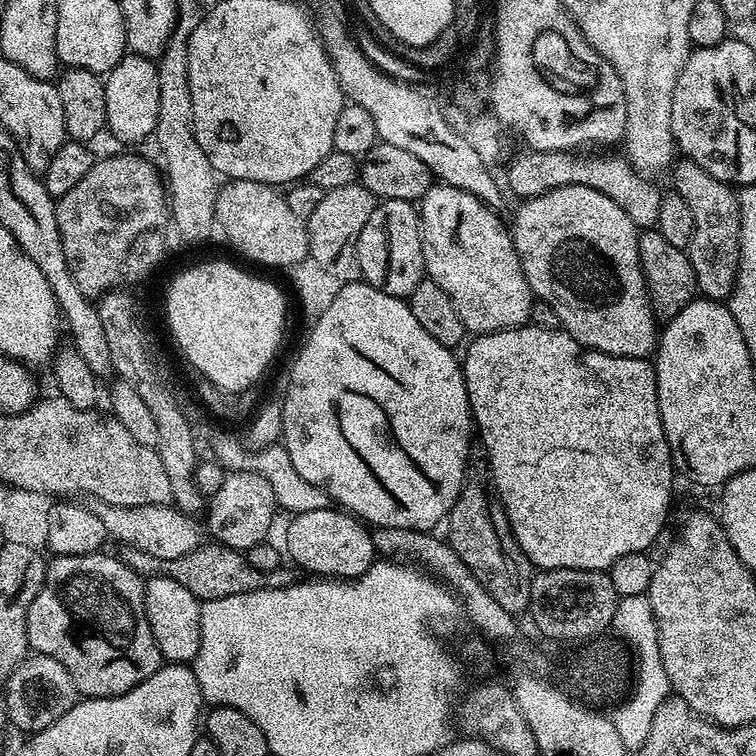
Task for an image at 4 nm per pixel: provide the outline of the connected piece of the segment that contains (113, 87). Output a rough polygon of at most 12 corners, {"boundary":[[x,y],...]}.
{"boundary":[[125,54],[104,80],[107,131],[153,135],[158,70]]}

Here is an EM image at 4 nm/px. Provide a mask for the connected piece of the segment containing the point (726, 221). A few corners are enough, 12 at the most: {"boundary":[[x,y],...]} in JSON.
{"boundary":[[697,164],[675,165],[690,202],[687,254],[701,297],[724,302],[740,269],[740,197]]}

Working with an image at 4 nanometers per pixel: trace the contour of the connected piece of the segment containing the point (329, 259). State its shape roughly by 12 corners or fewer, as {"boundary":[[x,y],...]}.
{"boundary":[[327,189],[306,222],[311,263],[359,281],[358,238],[377,196]]}

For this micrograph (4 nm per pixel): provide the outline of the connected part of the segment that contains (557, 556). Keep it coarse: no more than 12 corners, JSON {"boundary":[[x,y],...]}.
{"boundary":[[535,326],[464,385],[537,569],[648,552],[656,370]]}

